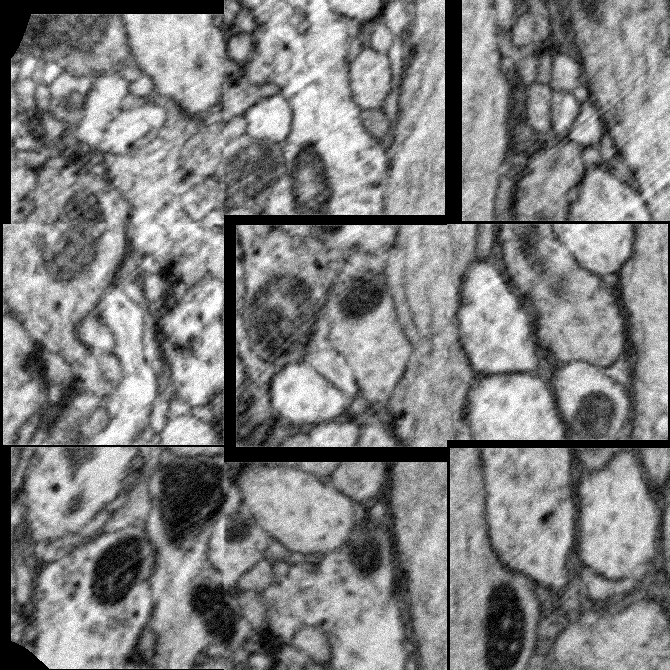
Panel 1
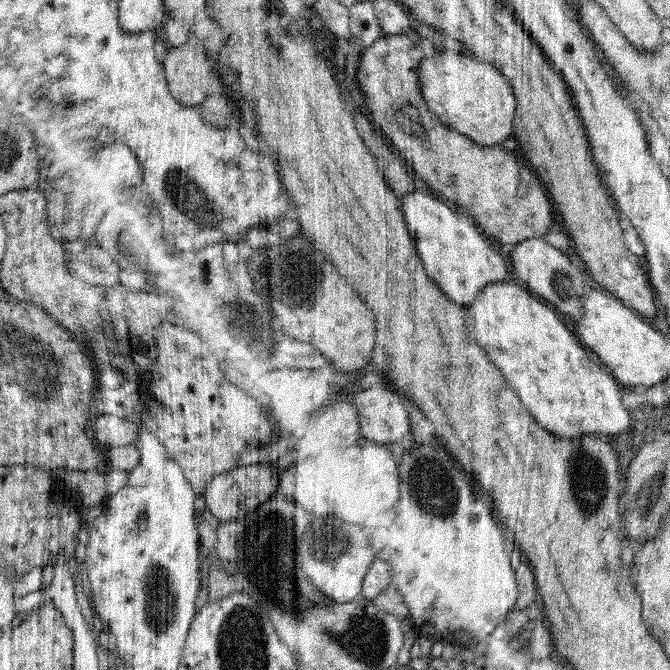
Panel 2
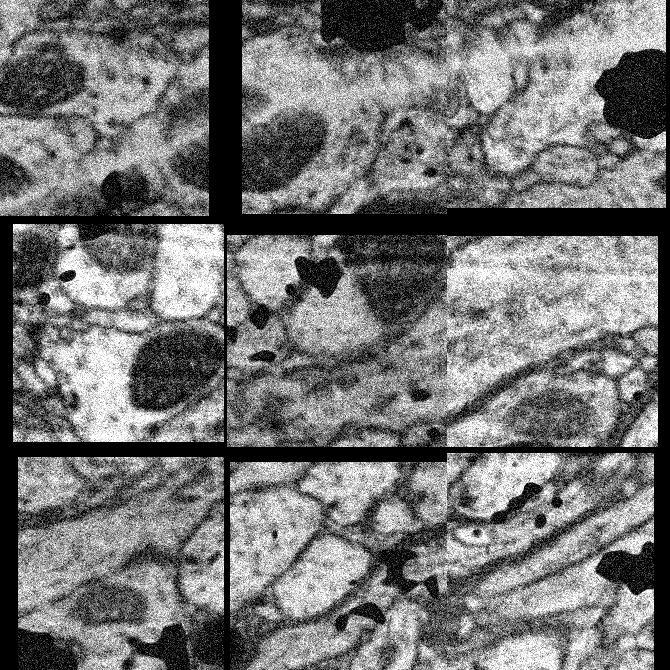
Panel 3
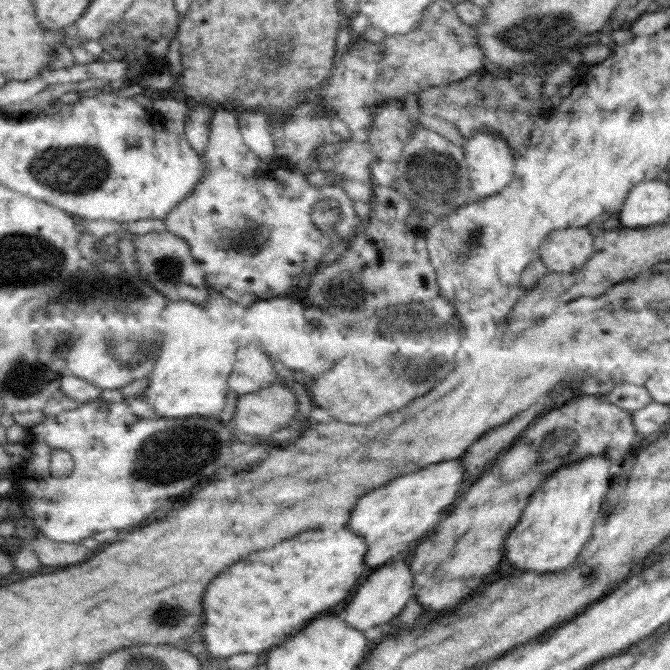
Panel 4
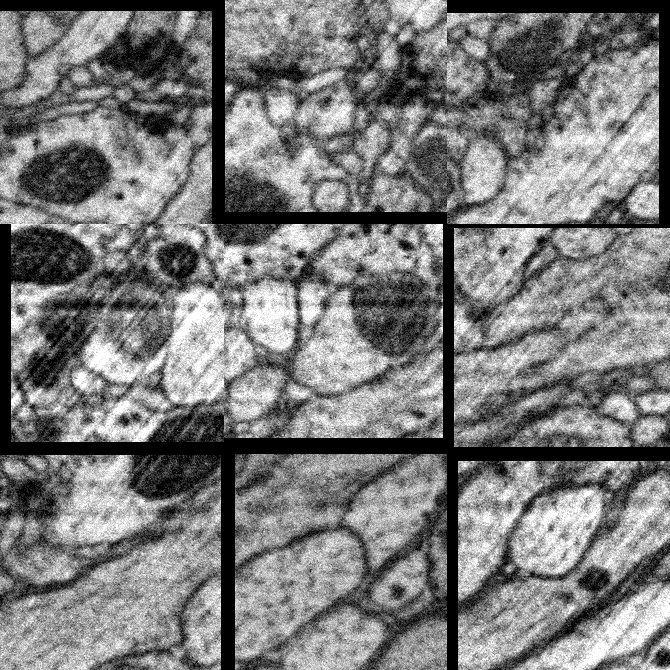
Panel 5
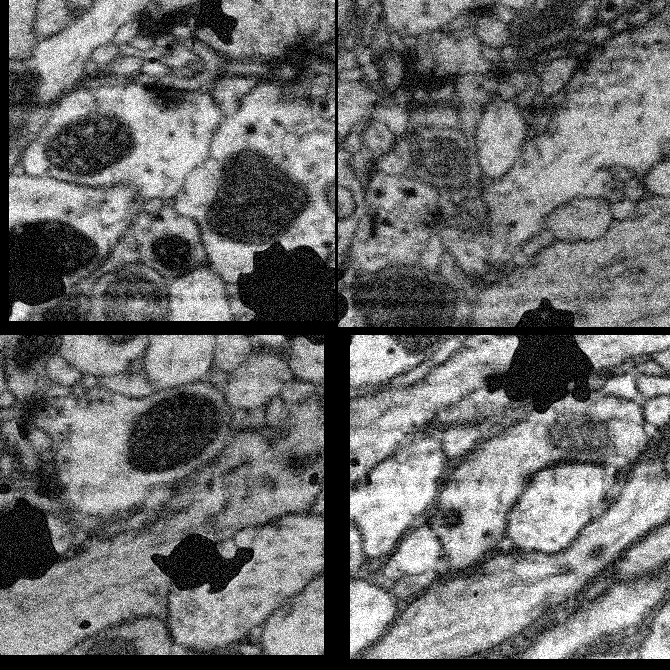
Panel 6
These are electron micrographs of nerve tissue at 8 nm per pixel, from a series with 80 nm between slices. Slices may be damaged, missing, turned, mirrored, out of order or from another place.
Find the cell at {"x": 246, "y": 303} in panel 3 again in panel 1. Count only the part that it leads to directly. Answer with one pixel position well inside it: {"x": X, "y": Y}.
{"x": 332, "y": 442}

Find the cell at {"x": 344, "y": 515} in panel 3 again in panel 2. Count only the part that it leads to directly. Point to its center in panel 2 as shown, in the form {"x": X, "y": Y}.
{"x": 455, "y": 252}

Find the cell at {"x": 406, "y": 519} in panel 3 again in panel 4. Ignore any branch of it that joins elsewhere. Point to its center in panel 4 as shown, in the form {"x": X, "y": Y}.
{"x": 383, "y": 598}

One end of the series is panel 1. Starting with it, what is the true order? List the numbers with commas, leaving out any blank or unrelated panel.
1, 2, 4, 5, 6, 3

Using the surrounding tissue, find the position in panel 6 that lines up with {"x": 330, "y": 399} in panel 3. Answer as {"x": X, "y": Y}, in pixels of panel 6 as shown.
{"x": 371, "y": 424}

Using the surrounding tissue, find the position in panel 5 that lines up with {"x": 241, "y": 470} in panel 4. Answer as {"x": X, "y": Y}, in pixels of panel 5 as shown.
{"x": 243, "y": 478}

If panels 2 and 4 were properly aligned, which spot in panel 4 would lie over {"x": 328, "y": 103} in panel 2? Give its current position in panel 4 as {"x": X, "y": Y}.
{"x": 558, "y": 373}

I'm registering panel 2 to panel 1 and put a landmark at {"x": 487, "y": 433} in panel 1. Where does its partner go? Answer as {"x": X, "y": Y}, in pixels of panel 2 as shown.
{"x": 494, "y": 345}

